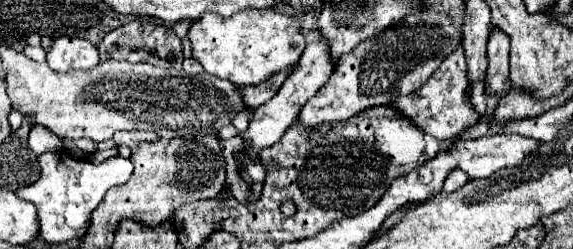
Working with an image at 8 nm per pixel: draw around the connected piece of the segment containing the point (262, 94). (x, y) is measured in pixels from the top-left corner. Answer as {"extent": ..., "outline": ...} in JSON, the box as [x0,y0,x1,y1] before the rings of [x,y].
{"extent":[239,70,291,110],"outline":[[[291,70],[277,74],[275,80],[265,80],[265,82],[261,82],[261,84],[257,84],[257,86],[243,86],[243,88],[239,88],[241,102],[243,102],[247,108],[251,108],[251,110],[257,108],[257,106],[261,106],[261,104],[265,104],[267,100],[271,100],[271,98],[279,92],[283,80],[285,80],[289,74],[291,74]]]}

